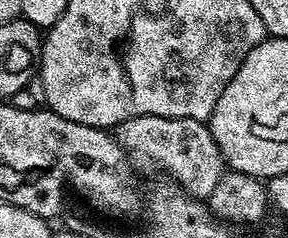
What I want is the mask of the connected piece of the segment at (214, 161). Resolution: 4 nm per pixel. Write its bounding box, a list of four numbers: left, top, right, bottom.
[117,116,225,198]

